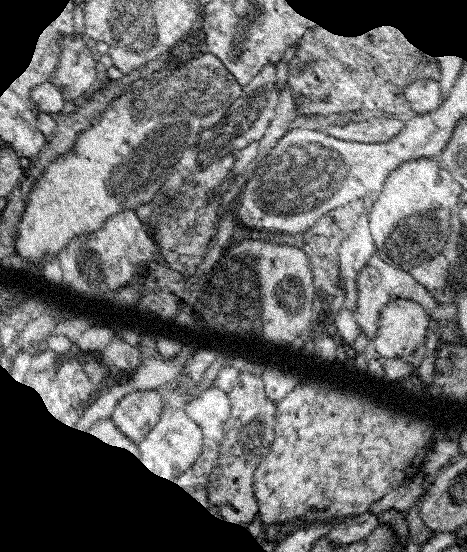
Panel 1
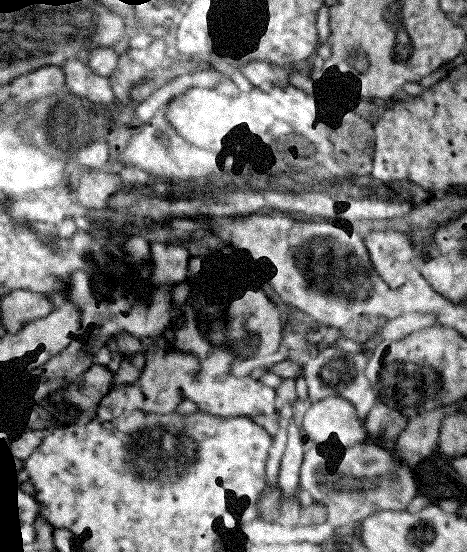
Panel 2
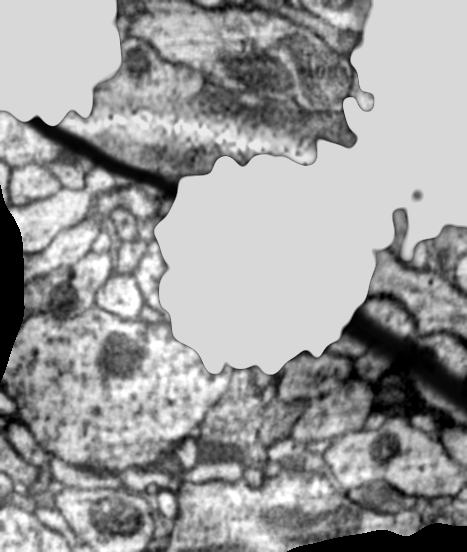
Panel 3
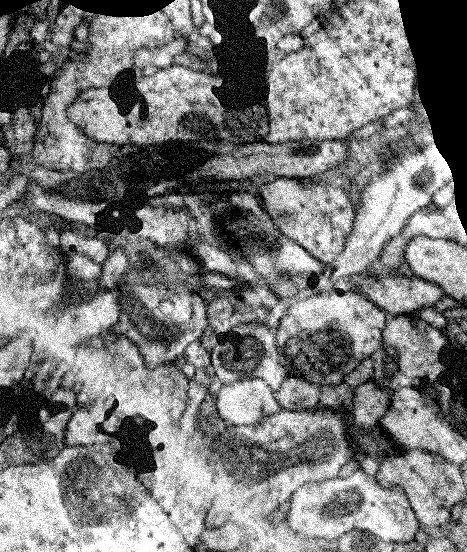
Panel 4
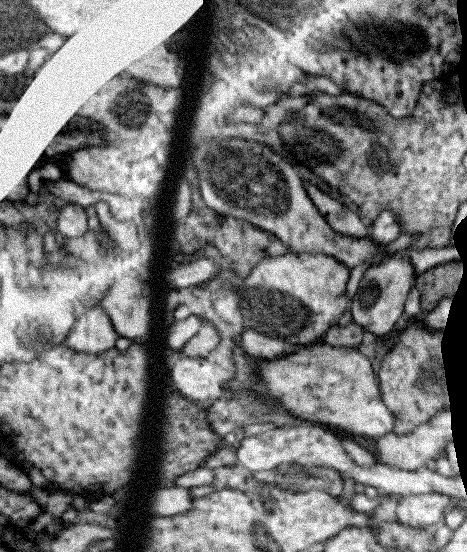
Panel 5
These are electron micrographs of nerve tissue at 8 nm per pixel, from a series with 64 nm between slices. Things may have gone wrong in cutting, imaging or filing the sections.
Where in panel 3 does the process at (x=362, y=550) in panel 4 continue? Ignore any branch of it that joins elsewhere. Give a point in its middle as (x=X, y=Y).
(x=376, y=496)

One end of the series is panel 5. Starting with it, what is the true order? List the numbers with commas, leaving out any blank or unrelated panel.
5, 1, 3, 2, 4

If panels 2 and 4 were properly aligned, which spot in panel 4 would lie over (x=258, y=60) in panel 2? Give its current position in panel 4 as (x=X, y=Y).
(x=136, y=44)

